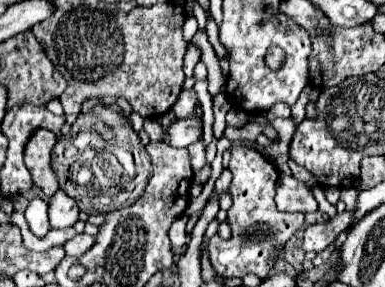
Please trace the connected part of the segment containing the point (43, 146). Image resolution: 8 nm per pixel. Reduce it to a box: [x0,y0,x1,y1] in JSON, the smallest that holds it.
[25,130,59,196]

